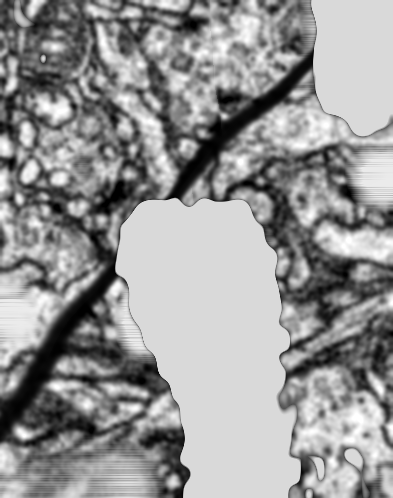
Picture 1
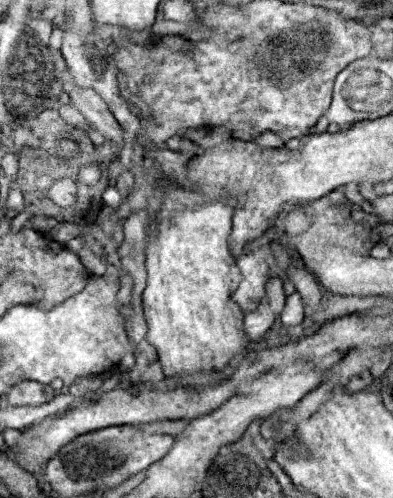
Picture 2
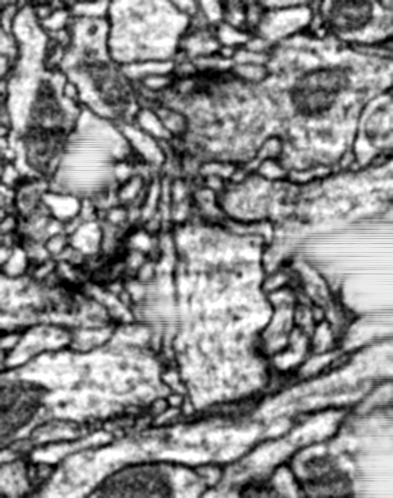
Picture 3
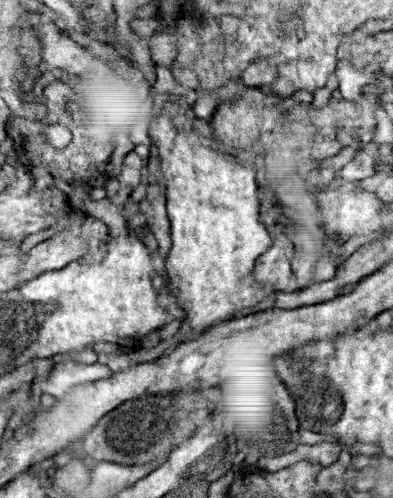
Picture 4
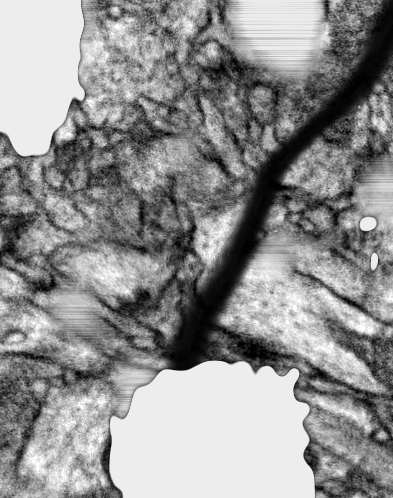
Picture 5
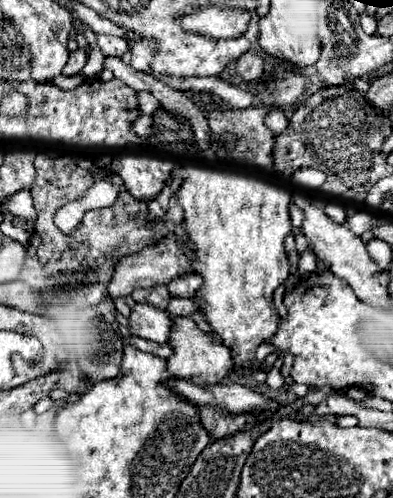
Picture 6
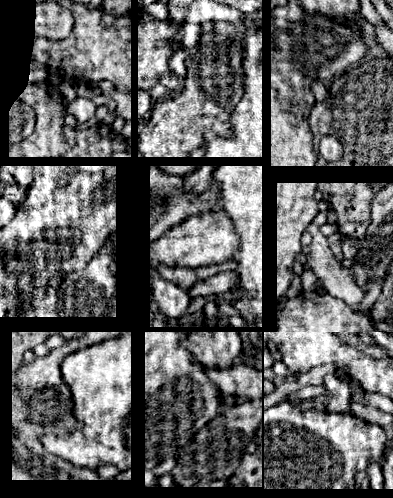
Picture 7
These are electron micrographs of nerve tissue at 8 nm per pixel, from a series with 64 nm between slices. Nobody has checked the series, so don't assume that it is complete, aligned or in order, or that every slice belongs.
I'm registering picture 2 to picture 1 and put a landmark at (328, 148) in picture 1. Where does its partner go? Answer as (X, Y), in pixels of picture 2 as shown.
(332, 191)

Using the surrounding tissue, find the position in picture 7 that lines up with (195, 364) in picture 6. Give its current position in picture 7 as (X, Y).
(206, 339)

